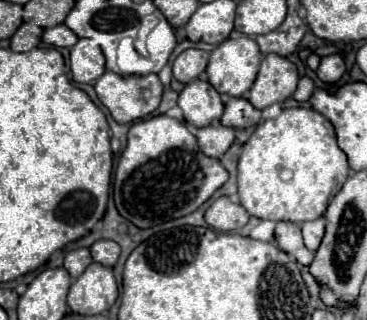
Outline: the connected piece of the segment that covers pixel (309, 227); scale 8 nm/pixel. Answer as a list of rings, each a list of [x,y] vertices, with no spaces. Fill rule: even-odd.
[[[317,218],[313,222],[301,224],[301,234],[303,234],[305,248],[309,248],[311,252],[315,252],[319,248],[319,244],[321,244],[323,234],[325,234],[325,220],[323,218]]]

